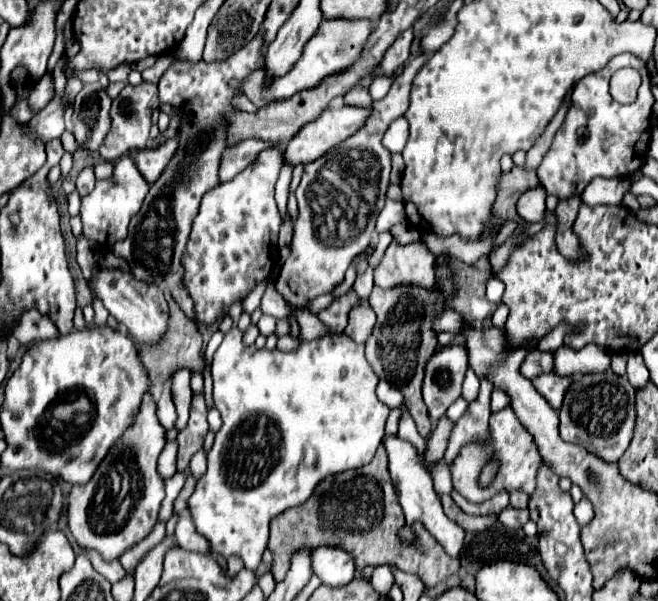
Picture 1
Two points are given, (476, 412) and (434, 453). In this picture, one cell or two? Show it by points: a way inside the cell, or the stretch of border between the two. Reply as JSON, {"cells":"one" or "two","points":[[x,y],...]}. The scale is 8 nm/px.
{"cells":"two","points":[[442,463],[443,457],[445,456],[445,451],[447,450],[448,440],[453,425],[455,425],[455,422]]}

